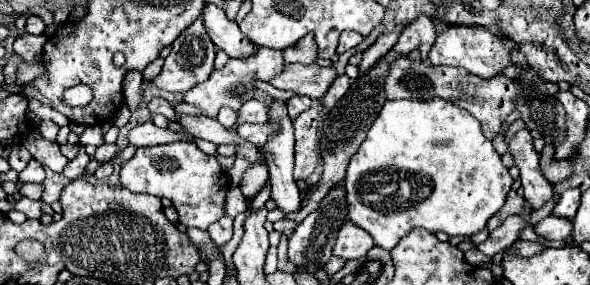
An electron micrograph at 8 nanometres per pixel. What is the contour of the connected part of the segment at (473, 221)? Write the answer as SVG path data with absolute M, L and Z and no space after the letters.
M432 97L428 101L386 101L380 115L368 129L366 141L350 157L344 179L348 219L368 231L374 239L374 245L388 251L394 249L402 235L406 235L412 227L422 227L430 233L444 231L450 237L470 237L478 233L486 227L486 221L504 205L510 185L512 177L508 167L504 167L502 157L492 147L492 141L484 137L480 121L466 113L466 109L442 97Z

